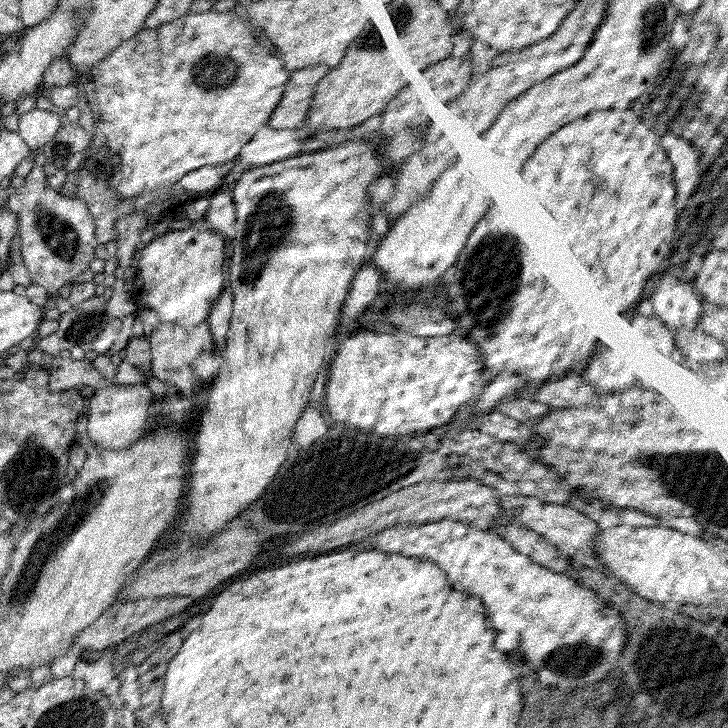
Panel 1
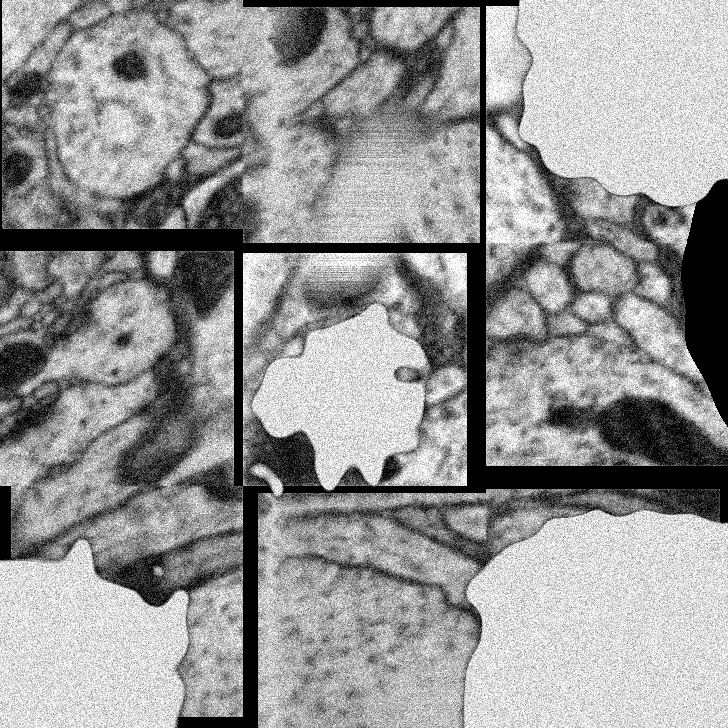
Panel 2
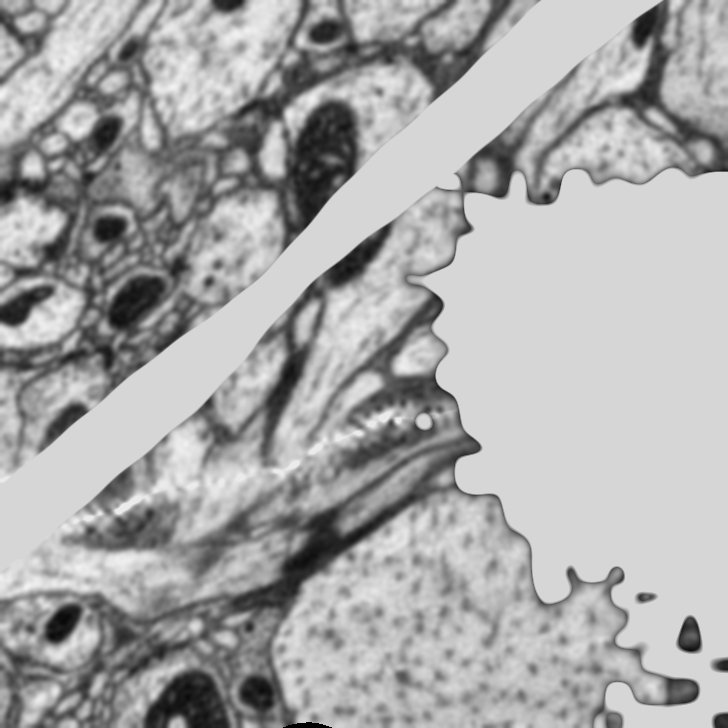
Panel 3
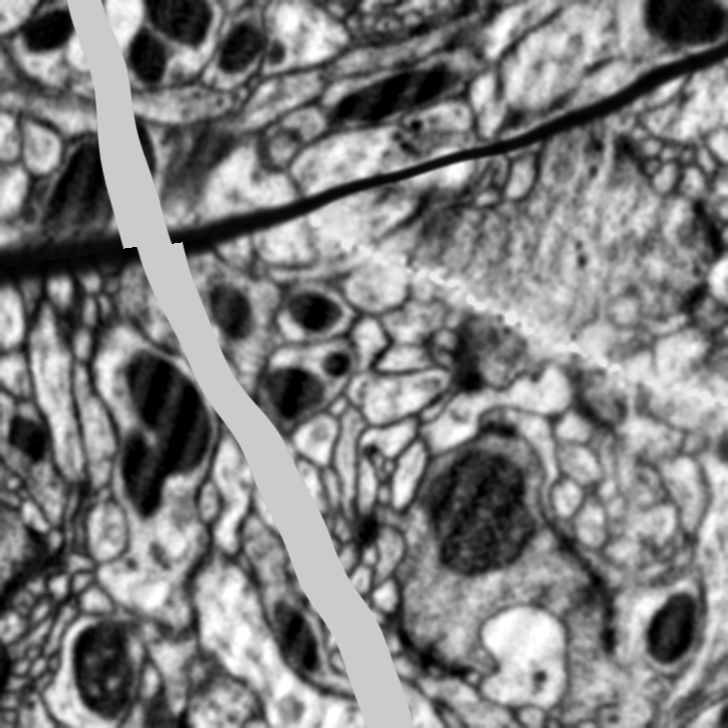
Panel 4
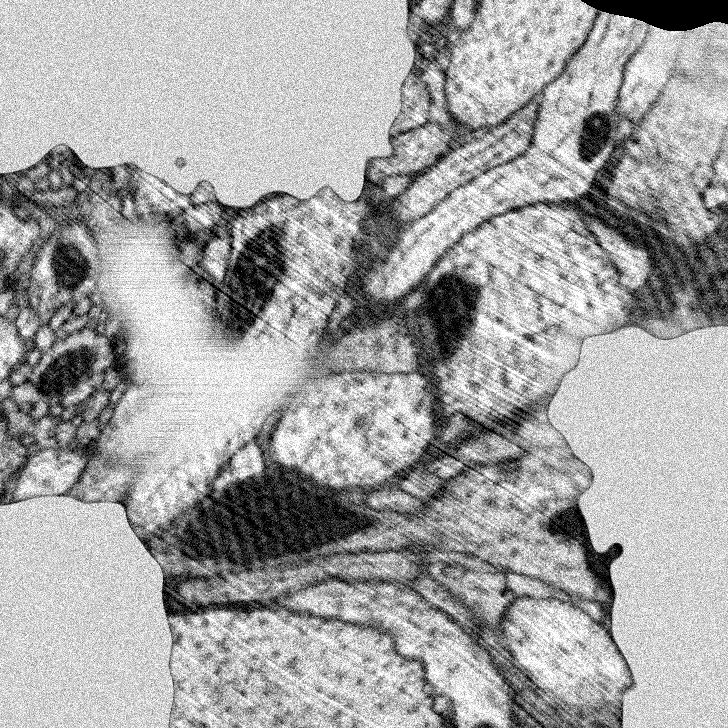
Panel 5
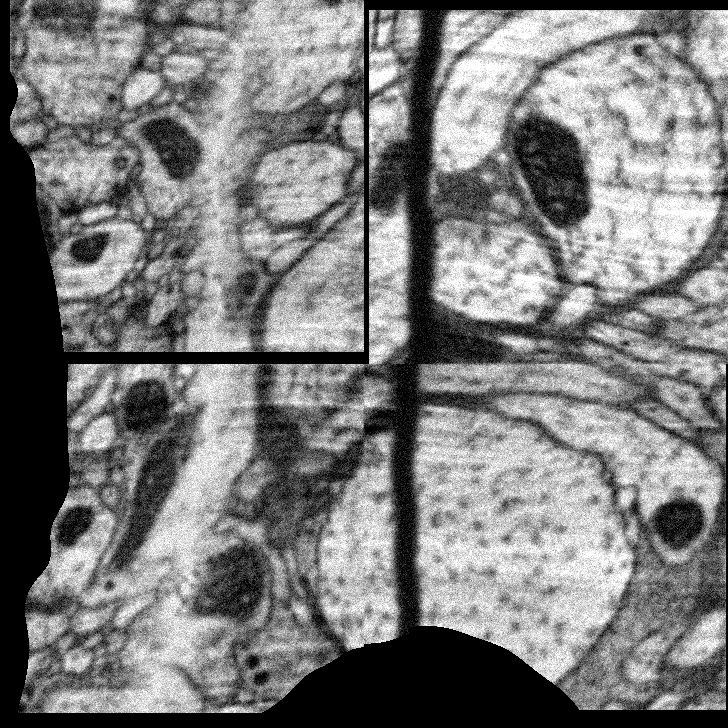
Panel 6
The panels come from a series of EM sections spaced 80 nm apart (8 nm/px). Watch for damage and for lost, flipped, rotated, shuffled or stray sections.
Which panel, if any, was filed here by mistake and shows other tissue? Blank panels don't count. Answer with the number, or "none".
4

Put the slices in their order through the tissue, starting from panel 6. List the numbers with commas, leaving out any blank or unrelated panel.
6, 1, 5, 3, 2

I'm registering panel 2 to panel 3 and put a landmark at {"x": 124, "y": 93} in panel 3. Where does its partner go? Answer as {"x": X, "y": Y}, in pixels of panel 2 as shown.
{"x": 25, "y": 130}

